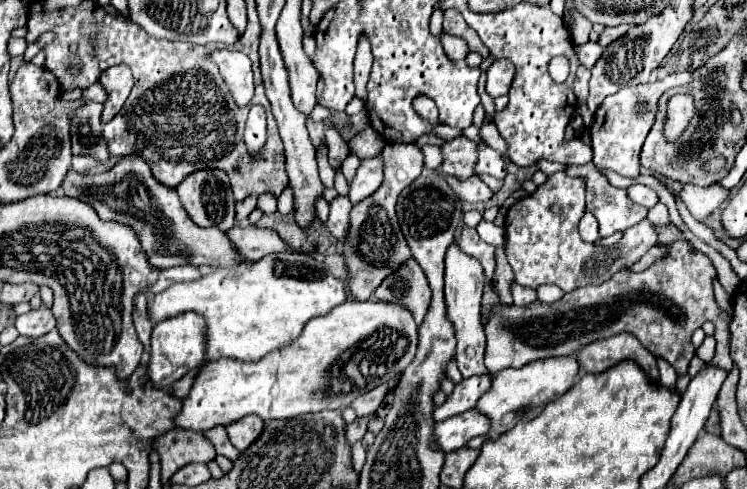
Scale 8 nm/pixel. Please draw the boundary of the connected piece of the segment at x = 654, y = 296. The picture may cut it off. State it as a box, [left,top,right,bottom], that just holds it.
[484,240,730,376]

